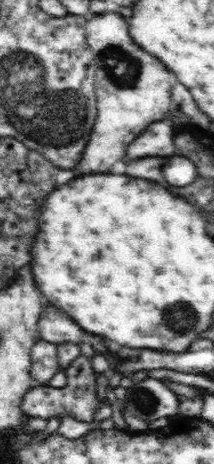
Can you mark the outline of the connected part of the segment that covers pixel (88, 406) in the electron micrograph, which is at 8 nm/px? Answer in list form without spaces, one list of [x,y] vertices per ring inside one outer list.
[[[79,354],[69,369],[62,371],[67,375],[67,383],[62,388],[54,388],[49,385],[39,385],[31,388],[21,400],[21,408],[25,417],[43,418],[63,418],[72,416],[79,422],[89,422],[94,420],[95,409],[101,404],[102,390],[96,385],[96,372],[92,368],[92,362]]]

